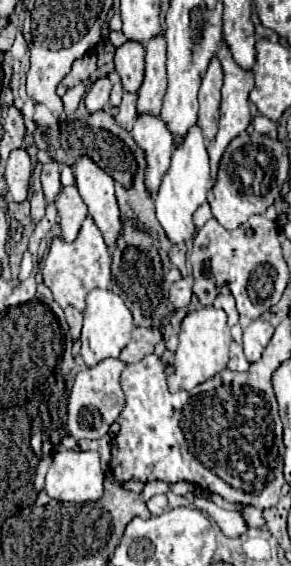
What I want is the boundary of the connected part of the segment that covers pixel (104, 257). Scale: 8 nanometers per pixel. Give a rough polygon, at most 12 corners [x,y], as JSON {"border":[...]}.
{"border":[[86,216],[74,242],[52,238],[44,284],[82,312],[110,286],[112,254]]}

